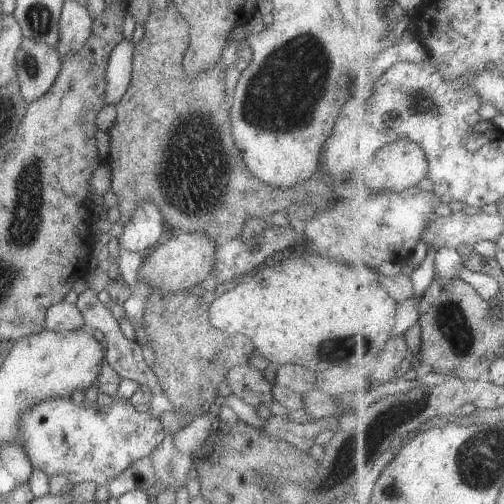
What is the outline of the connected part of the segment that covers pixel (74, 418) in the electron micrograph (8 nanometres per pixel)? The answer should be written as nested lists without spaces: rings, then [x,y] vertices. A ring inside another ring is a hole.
[[[57,397],[52,399],[47,399],[41,402],[38,402],[36,405],[33,405],[26,413],[20,415],[18,420],[18,427],[20,428],[20,433],[23,435],[24,445],[21,447],[26,454],[26,457],[31,463],[31,468],[40,470],[43,474],[46,474],[48,477],[55,476],[57,474],[64,474],[68,479],[68,483],[75,485],[83,481],[94,482],[97,486],[105,485],[106,482],[109,482],[112,478],[115,478],[117,474],[123,472],[133,460],[137,460],[142,456],[149,455],[152,450],[162,441],[163,428],[159,416],[152,415],[153,410],[148,410],[142,413],[138,413],[133,409],[133,406],[130,405],[129,400],[123,400],[122,398],[115,397],[113,402],[105,407],[104,410],[99,410],[95,405],[94,408],[85,409],[83,405],[80,407],[75,406],[71,403],[69,397]]]

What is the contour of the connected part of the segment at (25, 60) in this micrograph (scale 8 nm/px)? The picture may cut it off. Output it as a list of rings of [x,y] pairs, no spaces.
[[[22,38],[16,55],[16,78],[24,103],[29,104],[49,90],[60,71],[61,56],[53,47]]]

